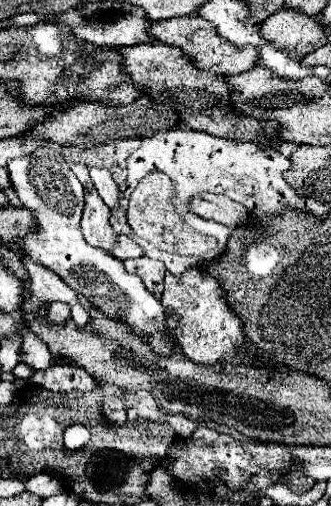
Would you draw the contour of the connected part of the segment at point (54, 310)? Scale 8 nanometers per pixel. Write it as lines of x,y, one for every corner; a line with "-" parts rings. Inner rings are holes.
49,303
47,307
47,321
53,325
65,325
65,321
71,319
71,309
65,303

